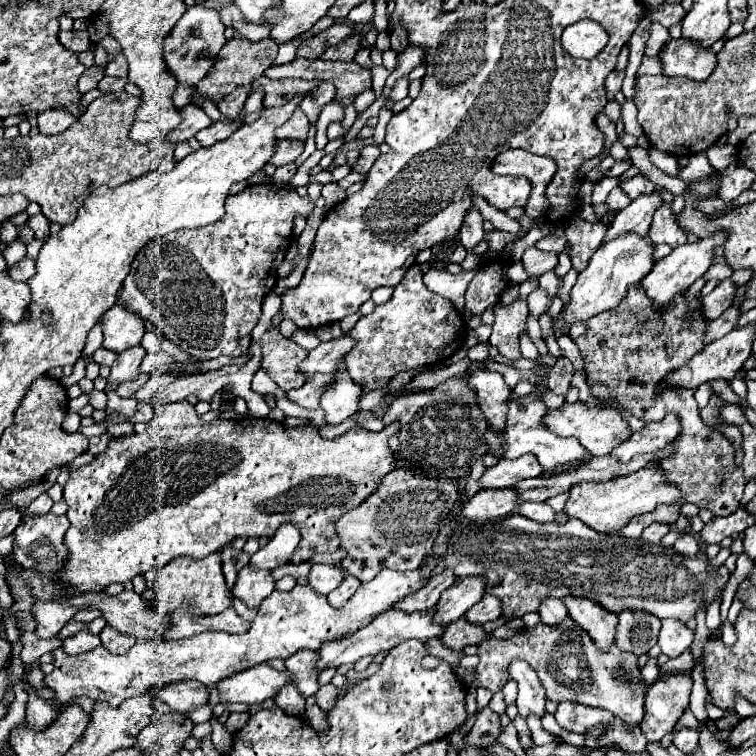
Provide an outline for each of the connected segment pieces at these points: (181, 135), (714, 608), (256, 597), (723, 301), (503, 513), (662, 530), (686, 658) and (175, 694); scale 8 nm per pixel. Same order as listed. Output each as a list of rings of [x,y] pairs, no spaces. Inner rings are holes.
[[[195,103],[185,105],[181,111],[183,111],[183,121],[181,121],[181,125],[175,127],[175,129],[167,135],[167,141],[173,143],[173,145],[179,143],[179,141],[187,141],[187,139],[195,137],[197,131],[209,127],[209,123],[211,123],[211,119],[205,115],[205,111],[203,111],[199,105],[195,105]]]
[[[711,603],[707,607],[707,629],[713,631],[719,625],[721,625],[721,621],[719,621],[719,603]]]
[[[243,567],[237,575],[233,595],[243,599],[249,607],[257,609],[259,603],[275,589],[275,579],[271,571],[257,571],[255,567]]]
[[[729,279],[721,281],[709,295],[703,295],[701,297],[701,315],[703,315],[703,319],[707,323],[717,319],[727,307],[731,307],[733,295],[735,295],[735,285]]]
[[[485,489],[473,495],[465,507],[463,517],[473,521],[485,521],[485,519],[499,519],[507,517],[517,505],[517,491],[511,489]]]
[[[653,523],[653,525],[649,525],[649,527],[643,531],[641,539],[643,539],[643,541],[647,541],[647,543],[659,543],[659,541],[661,541],[661,537],[669,533],[669,529],[671,529],[669,525]]]
[[[690,648],[675,659],[668,660],[660,670],[663,674],[671,673],[691,673],[693,667],[695,666],[695,661],[691,655]]]
[[[181,681],[181,683],[169,683],[169,687],[159,687],[157,689],[163,695],[163,701],[181,713],[187,713],[195,707],[201,707],[209,701],[207,689],[203,687],[203,683],[197,681]]]

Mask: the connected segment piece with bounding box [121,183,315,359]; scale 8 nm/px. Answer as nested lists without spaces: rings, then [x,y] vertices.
[[[249,185],[245,191],[227,197],[225,215],[221,221],[201,229],[183,229],[149,241],[131,263],[131,271],[121,287],[121,301],[131,313],[141,319],[149,319],[167,335],[167,339],[195,359],[243,355],[249,349],[249,331],[253,331],[261,317],[263,299],[277,283],[277,267],[283,263],[289,249],[293,221],[297,215],[307,217],[313,209],[315,201],[309,195],[301,197],[287,185]]]

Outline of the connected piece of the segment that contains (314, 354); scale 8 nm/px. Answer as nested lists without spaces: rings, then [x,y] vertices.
[[[341,337],[341,339],[321,343],[317,349],[309,351],[309,355],[301,361],[299,371],[305,377],[311,377],[315,373],[335,373],[337,361],[343,359],[345,353],[349,353],[353,345],[355,341],[351,337]]]

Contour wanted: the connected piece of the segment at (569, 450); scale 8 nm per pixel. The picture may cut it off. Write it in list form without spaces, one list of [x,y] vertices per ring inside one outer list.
[[[537,395],[511,397],[507,401],[507,407],[509,407],[509,411],[507,411],[505,429],[495,431],[493,427],[487,427],[487,431],[485,431],[485,441],[489,447],[487,453],[491,453],[499,459],[517,459],[525,453],[533,453],[545,471],[553,471],[567,463],[583,463],[589,459],[589,457],[585,457],[585,449],[581,447],[581,443],[577,439],[563,439],[541,425],[541,417],[545,415],[547,407],[537,399]]]

